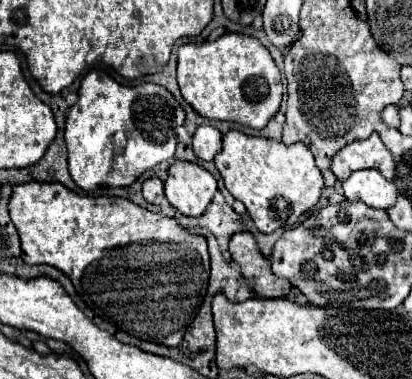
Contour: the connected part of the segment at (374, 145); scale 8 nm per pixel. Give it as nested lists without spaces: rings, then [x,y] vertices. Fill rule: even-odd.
[[[372,134],[368,140],[356,140],[348,146],[344,146],[340,152],[336,152],[332,160],[332,174],[342,182],[352,172],[374,168],[378,170],[386,180],[394,178],[394,156],[388,152],[388,148],[382,144],[378,134]]]

